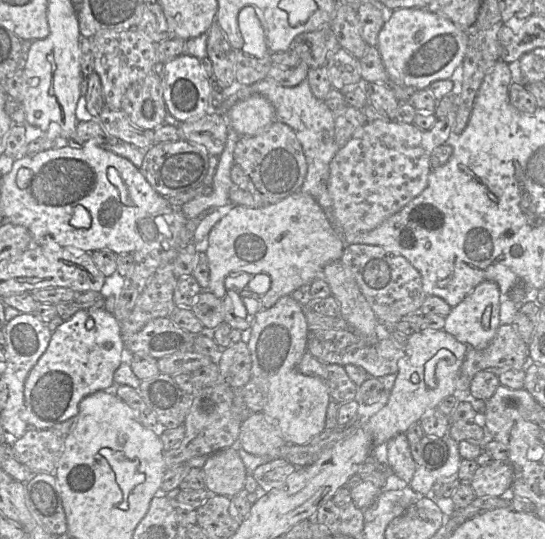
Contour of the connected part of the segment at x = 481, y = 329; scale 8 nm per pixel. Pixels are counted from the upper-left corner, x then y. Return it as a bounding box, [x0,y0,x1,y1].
[444,281,501,350]

